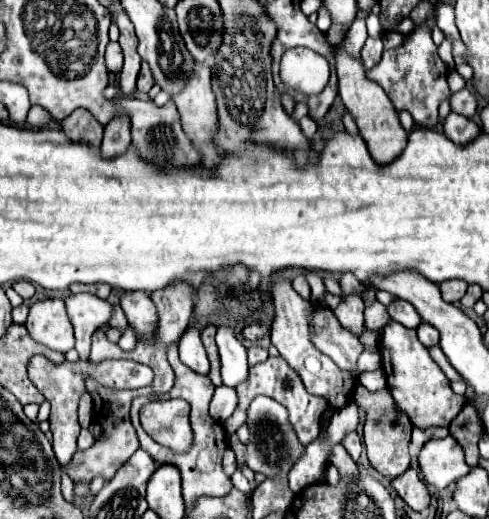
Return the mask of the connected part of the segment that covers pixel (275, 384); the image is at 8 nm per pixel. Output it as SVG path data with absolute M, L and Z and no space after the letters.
M268 357L264 363L258 363L254 367L250 367L250 373L248 373L248 379L242 381L238 387L236 387L236 393L238 393L238 407L236 411L232 413L232 417L224 423L224 429L228 433L234 433L238 431L242 425L244 425L244 419L248 415L248 403L252 403L252 399L256 395L268 395L268 397L274 397L276 401L280 401L282 405L286 405L288 409L288 419L300 439L302 445L308 445L312 439L316 439L316 435L320 433L320 419L322 419L322 413L326 411L328 403L318 397L318 395L310 395L300 379L300 375L288 365L284 363L282 357Z

